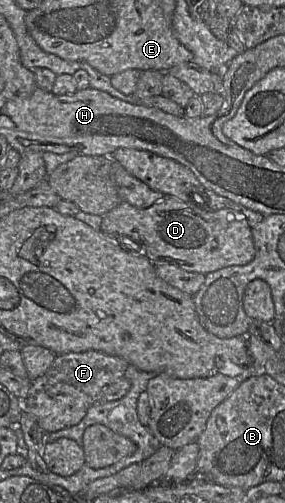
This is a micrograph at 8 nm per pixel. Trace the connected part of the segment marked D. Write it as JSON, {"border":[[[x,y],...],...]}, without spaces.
{"border":[[[172,196],[147,208],[121,202],[103,215],[100,229],[106,235],[125,235],[131,239],[129,243],[140,243],[142,254],[154,264],[172,264],[205,275],[231,265],[246,265],[256,254],[251,227],[238,212],[200,209]]]}

